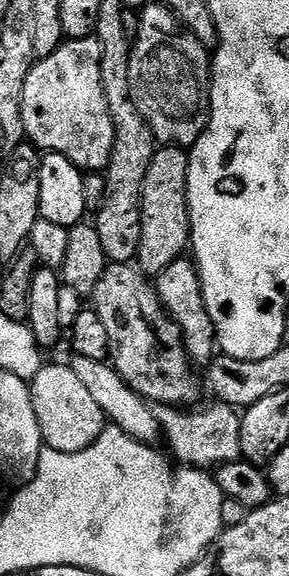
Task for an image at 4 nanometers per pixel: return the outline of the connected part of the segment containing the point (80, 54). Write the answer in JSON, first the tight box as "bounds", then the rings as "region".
{"bounds":[22,35,115,173],"region":[[[96,35],[82,40],[65,40],[57,47],[55,54],[34,63],[31,74],[27,74],[27,86],[23,86],[22,116],[25,135],[38,149],[63,154],[75,167],[86,173],[100,173],[108,168],[115,125],[107,106],[107,94],[103,90],[101,43]]]}

